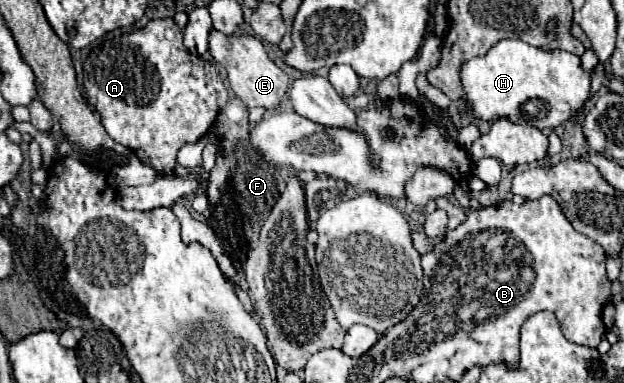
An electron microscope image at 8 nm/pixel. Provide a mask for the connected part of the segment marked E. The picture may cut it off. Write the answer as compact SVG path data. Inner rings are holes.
M211 31L209 37L209 53L213 55L215 61L225 65L229 85L233 93L249 107L263 107L267 111L273 111L281 105L287 89L289 89L289 79L287 75L267 57L261 39L257 37L229 37L217 31Z

